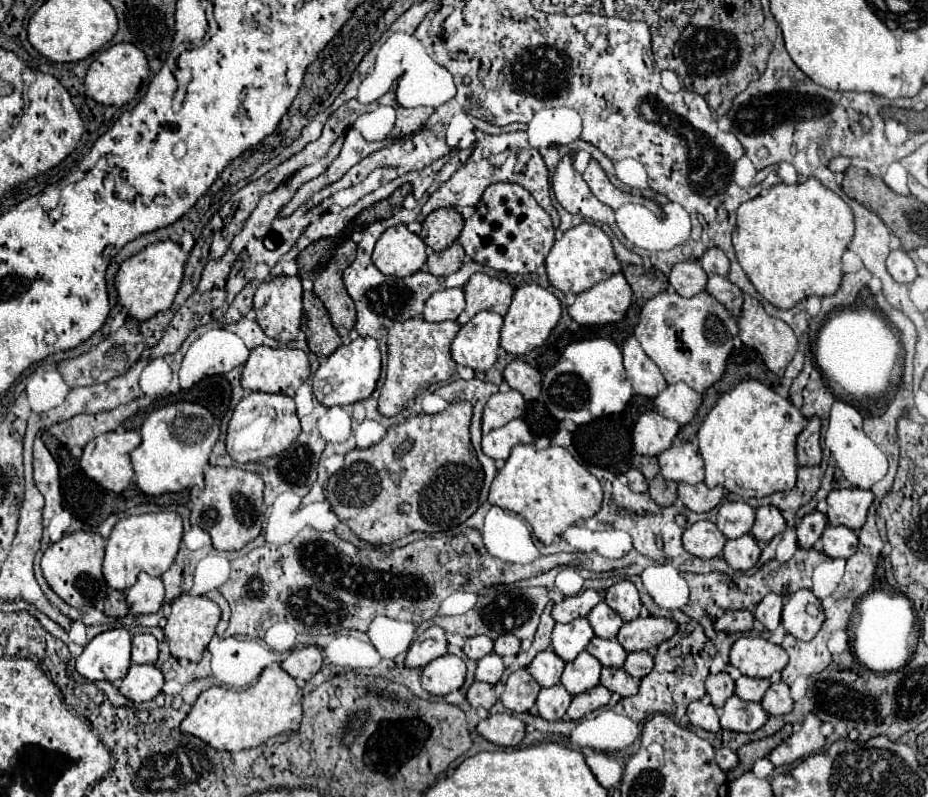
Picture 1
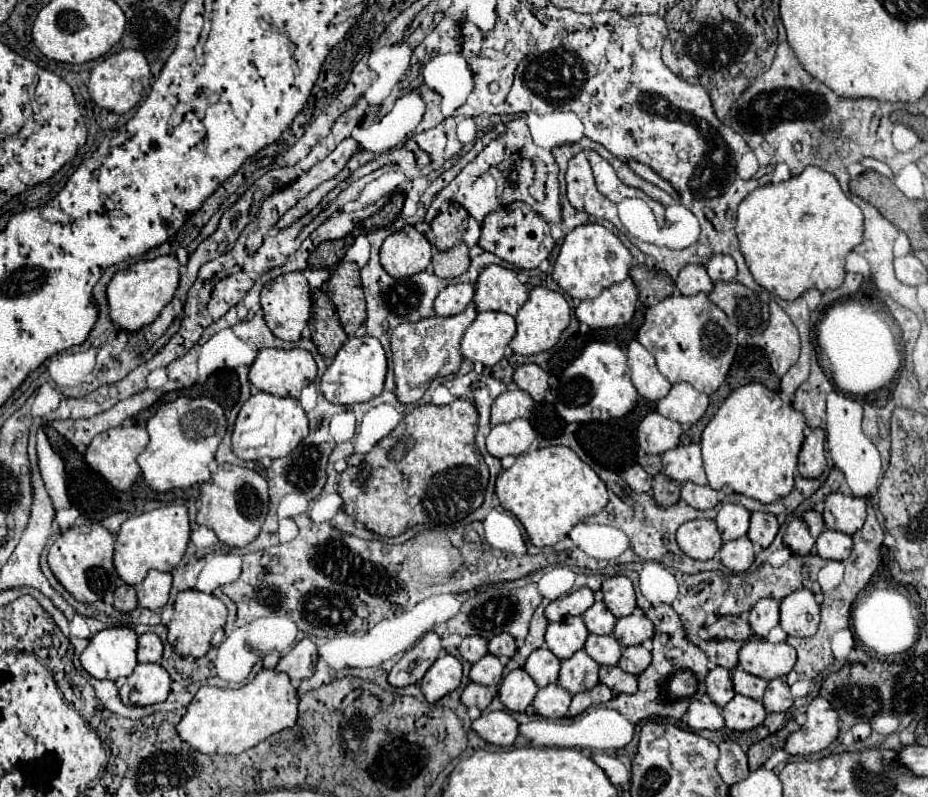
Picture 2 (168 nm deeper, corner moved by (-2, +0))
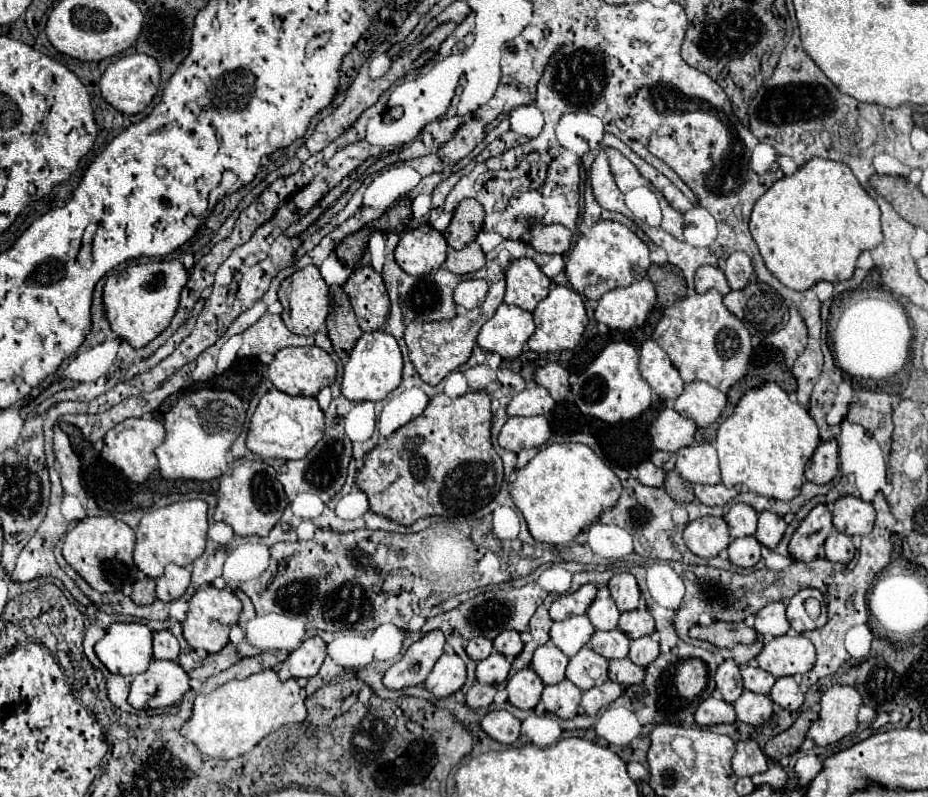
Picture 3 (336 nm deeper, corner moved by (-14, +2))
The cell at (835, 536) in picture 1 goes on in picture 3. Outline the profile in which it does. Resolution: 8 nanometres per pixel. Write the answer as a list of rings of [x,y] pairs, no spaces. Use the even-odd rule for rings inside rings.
[[[833,531],[825,541],[825,555],[831,561],[849,563],[855,557],[855,543],[849,535]]]

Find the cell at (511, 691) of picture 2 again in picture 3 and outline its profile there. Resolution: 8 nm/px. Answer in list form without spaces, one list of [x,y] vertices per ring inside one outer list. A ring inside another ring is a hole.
[[[525,667],[525,669],[517,671],[507,683],[509,703],[520,710],[535,709],[535,705],[541,699],[543,687],[545,685],[539,679],[539,675],[531,667]]]

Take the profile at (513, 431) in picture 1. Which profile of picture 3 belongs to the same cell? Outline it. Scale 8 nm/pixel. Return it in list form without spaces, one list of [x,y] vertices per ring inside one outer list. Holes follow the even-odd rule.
[[[543,415],[537,417],[509,417],[499,433],[499,445],[507,451],[519,453],[523,449],[541,447],[551,437],[549,423]]]

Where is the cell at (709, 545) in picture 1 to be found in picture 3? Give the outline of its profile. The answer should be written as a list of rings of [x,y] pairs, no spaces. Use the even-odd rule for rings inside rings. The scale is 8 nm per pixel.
[[[701,517],[683,531],[685,545],[699,557],[717,557],[731,543],[729,527],[723,517]]]

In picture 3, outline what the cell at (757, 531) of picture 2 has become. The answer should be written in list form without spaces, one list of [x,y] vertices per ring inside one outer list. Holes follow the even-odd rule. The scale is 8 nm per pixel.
[[[763,511],[763,513],[759,513],[759,525],[757,525],[755,537],[765,547],[775,549],[779,545],[779,541],[783,539],[785,527],[787,527],[787,523],[783,521],[781,515],[775,515],[771,511]]]

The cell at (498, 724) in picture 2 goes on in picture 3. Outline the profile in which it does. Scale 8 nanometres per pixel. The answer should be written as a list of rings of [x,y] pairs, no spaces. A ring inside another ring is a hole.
[[[491,711],[481,721],[483,731],[499,743],[511,745],[521,735],[521,721],[515,719],[509,711]]]

